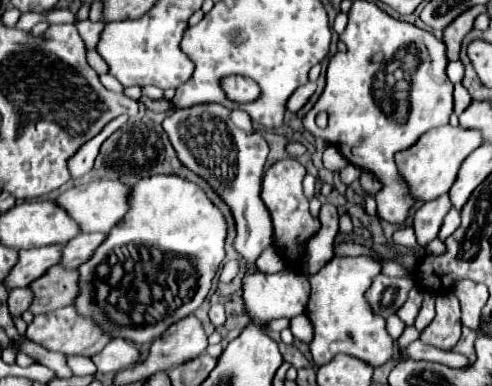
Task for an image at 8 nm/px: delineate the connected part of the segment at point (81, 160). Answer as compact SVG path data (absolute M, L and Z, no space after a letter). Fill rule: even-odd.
M122 115L122 117L116 117L114 121L110 121L96 137L92 137L90 141L86 141L84 145L82 145L82 149L78 149L70 159L68 159L68 171L70 171L70 175L72 175L72 179L78 179L78 177L82 177L84 173L88 173L90 169L92 169L92 165L94 165L94 159L96 159L96 155L98 155L98 151L100 151L100 145L114 133L114 131L118 131L124 123L126 123L126 115Z

